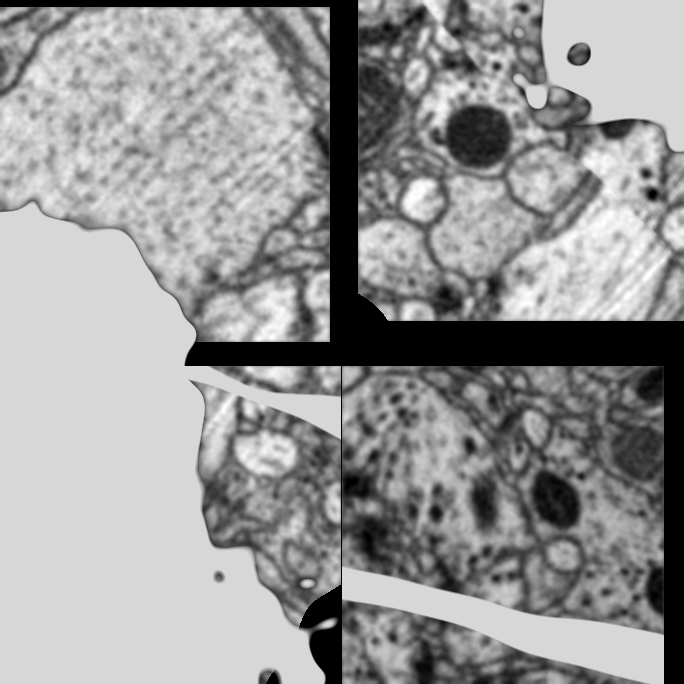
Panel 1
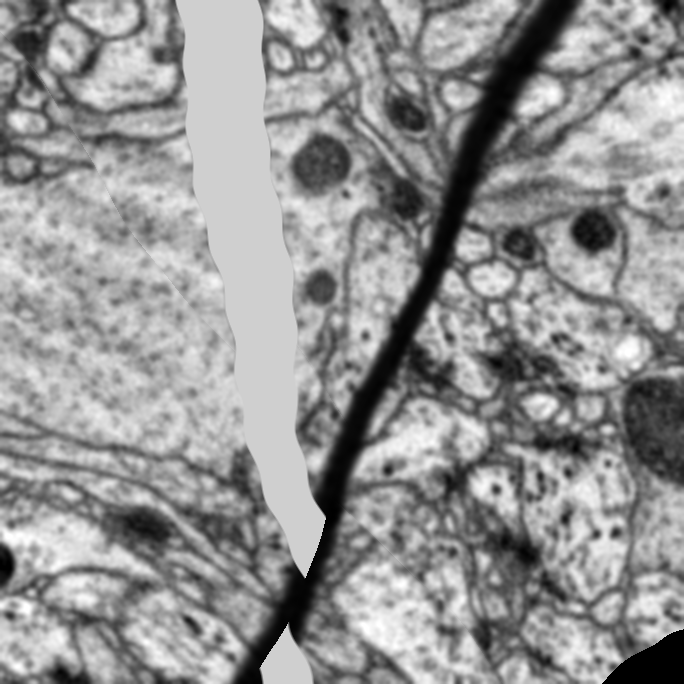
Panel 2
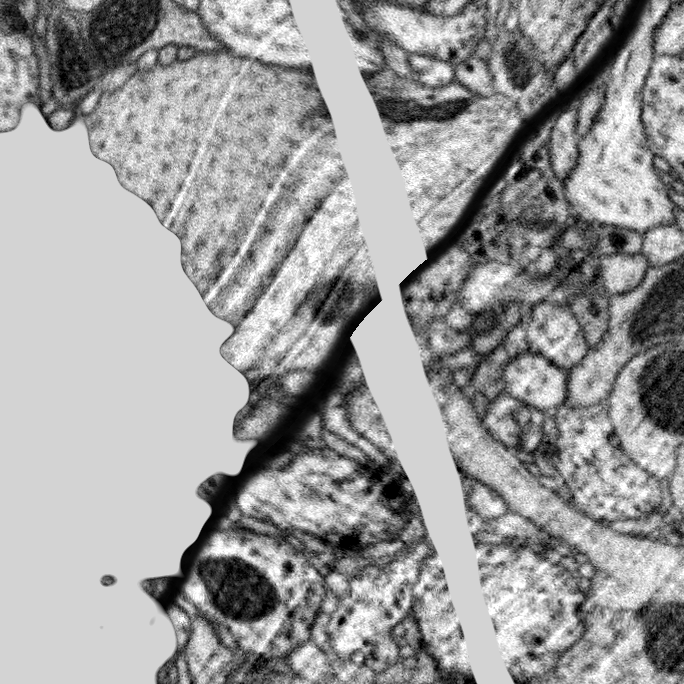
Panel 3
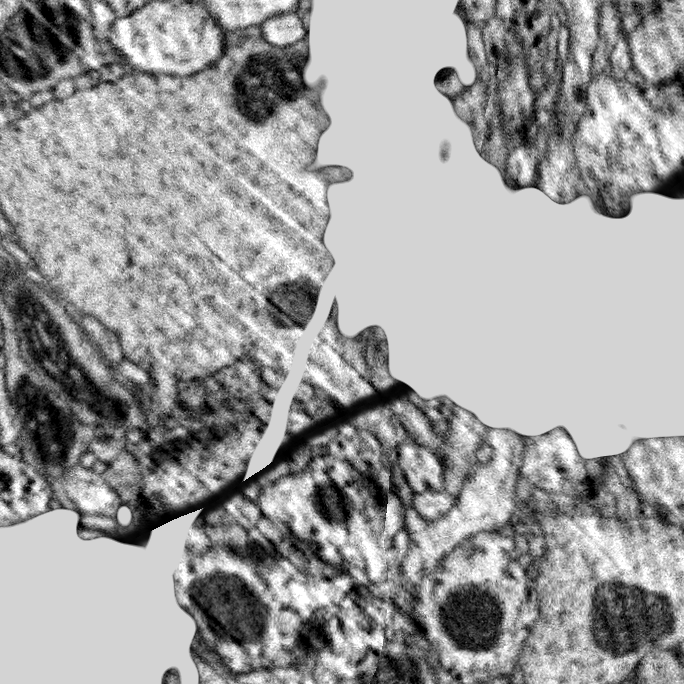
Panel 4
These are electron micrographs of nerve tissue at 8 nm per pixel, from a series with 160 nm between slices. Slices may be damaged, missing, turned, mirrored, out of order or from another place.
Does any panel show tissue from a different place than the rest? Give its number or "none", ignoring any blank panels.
none

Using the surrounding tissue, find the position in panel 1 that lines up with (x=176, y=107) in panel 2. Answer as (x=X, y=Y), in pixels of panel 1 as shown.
(x=225, y=332)

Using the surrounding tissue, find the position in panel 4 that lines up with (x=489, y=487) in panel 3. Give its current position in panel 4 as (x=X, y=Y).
(x=423, y=463)

